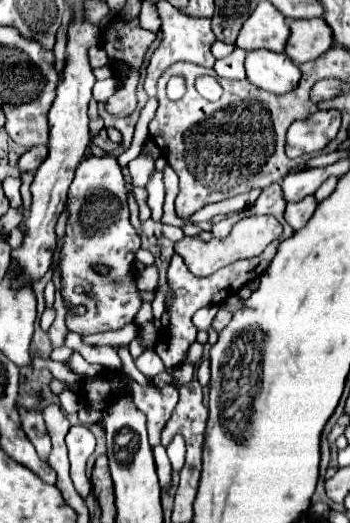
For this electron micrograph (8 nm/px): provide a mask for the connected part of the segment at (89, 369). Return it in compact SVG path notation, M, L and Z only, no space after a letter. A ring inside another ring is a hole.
M74 352L74 354L70 356L67 362L72 372L79 376L94 376L99 373L104 367L103 365L89 364L78 352Z

